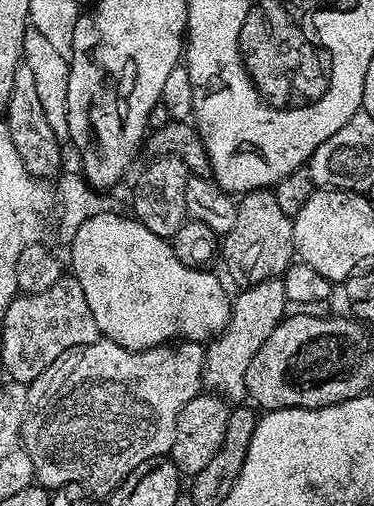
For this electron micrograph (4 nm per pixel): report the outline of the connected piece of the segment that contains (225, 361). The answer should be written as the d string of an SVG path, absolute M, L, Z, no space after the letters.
M271 277L257 285L250 285L239 290L240 294L231 298L232 314L226 327L217 337L207 342L204 351L205 390L211 391L218 397L223 397L229 403L240 403L246 397L246 367L254 363L254 355L258 355L258 347L270 339L274 327L284 320L286 306L286 287L283 280Z

